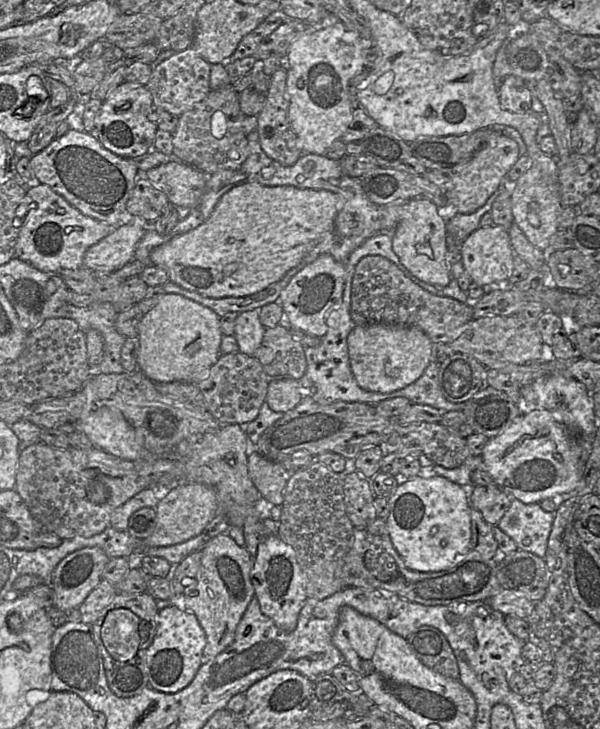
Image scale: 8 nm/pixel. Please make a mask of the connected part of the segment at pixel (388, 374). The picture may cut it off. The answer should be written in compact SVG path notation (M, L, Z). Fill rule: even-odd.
M384 323L355 325L347 337L351 371L366 391L390 393L419 379L434 360L434 343L418 327Z

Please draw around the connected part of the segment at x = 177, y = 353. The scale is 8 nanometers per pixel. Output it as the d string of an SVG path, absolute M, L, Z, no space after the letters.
M164 294L138 326L138 369L154 383L200 383L220 355L223 334L213 310L179 294Z

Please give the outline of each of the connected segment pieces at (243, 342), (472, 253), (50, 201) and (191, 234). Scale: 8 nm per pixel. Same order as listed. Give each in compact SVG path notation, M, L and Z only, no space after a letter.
M259 309L238 314L235 320L234 336L239 346L239 352L248 356L254 356L259 348L265 327L259 320Z
M503 226L477 228L461 244L461 255L465 270L472 282L485 286L494 282L508 280L512 269L514 252L510 243L508 229Z
M39 184L26 191L27 212L21 218L15 257L46 273L78 269L83 265L85 252L111 233L112 227L83 215L49 186Z
M277 167L277 173L272 169L263 170L263 178L267 176L273 176L270 182L273 182L273 186L264 186L258 182L248 182L241 185L237 185L224 193L217 205L215 206L210 217L205 220L201 225L192 229L184 234L172 238L170 241L155 247L150 253L151 264L163 269L169 278L170 282L177 284L178 286L187 289L189 291L195 291L203 296L210 298L224 298L224 297L246 297L258 293L271 284L280 281L284 275L301 263L306 254L322 240L324 234L330 234L334 229L334 221L339 210L339 197L328 190L324 189L299 189L297 186L305 186L307 178L301 173L294 175L294 171L286 171L281 167Z

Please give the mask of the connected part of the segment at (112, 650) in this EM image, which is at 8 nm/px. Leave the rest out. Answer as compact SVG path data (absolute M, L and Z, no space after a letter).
M117 608L106 614L101 625L100 637L108 653L115 660L125 662L133 658L138 651L140 643L148 639L149 630L149 622L141 620L127 608Z

